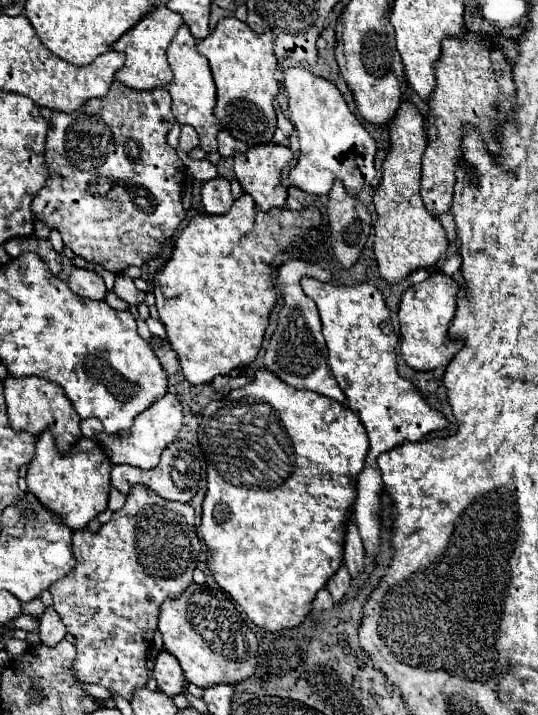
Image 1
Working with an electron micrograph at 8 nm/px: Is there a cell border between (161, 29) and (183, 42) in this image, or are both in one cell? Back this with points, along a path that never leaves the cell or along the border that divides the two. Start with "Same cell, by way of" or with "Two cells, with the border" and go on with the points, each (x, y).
Two cells, with the border (167, 87), (174, 78), (173, 71), (169, 66), (167, 50), (177, 30), (184, 23)

